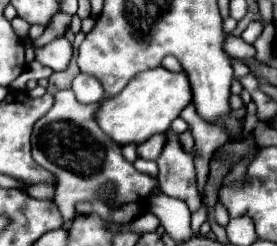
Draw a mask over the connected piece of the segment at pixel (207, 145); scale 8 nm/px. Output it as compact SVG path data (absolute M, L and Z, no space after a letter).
M188 104L182 114L180 114L188 126L192 128L192 136L196 140L194 146L194 166L196 166L196 174L198 174L198 190L200 196L204 200L204 186L206 186L206 176L208 176L208 166L210 166L210 158L212 152L228 142L228 136L224 136L224 132L218 132L218 128L212 128L212 124L204 124L204 120L200 120L200 116L196 116L194 104Z

